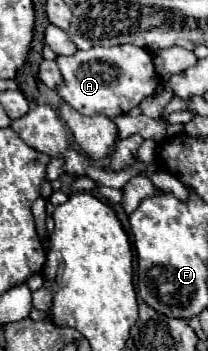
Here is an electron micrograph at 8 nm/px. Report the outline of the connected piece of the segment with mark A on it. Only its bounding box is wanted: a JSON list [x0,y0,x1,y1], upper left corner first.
[55,44,159,118]

